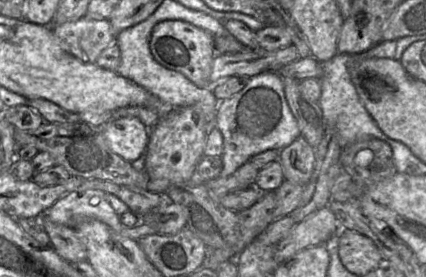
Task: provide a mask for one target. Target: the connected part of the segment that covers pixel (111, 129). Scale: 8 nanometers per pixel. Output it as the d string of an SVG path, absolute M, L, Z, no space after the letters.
M123 117L108 122L102 133L108 147L124 160L132 162L147 149L150 128L136 117Z

